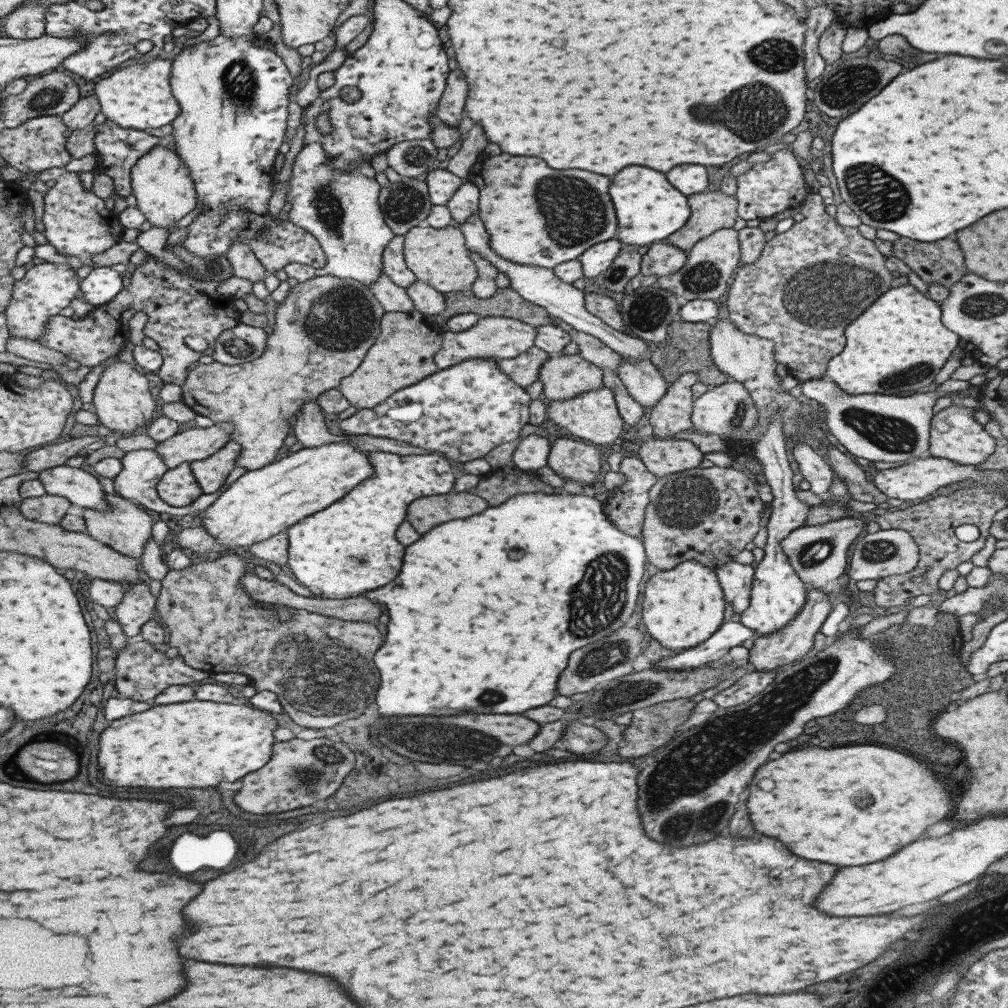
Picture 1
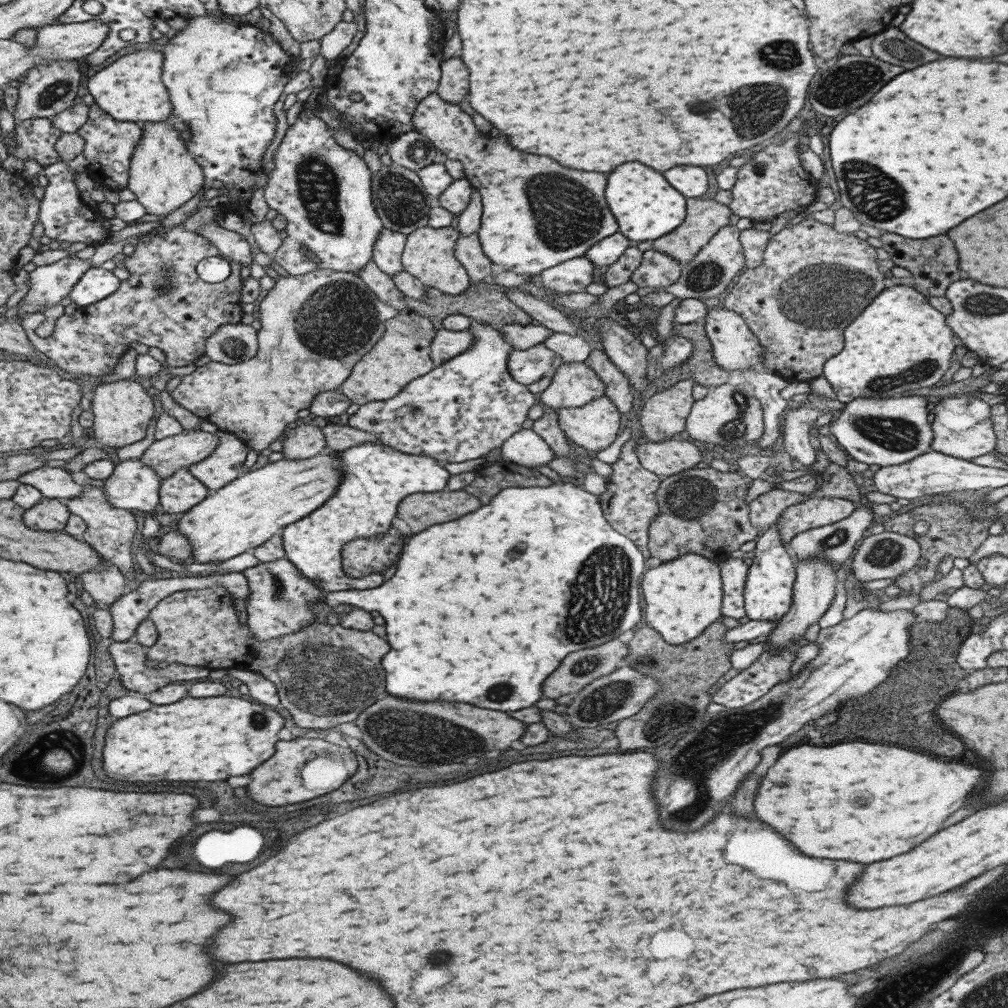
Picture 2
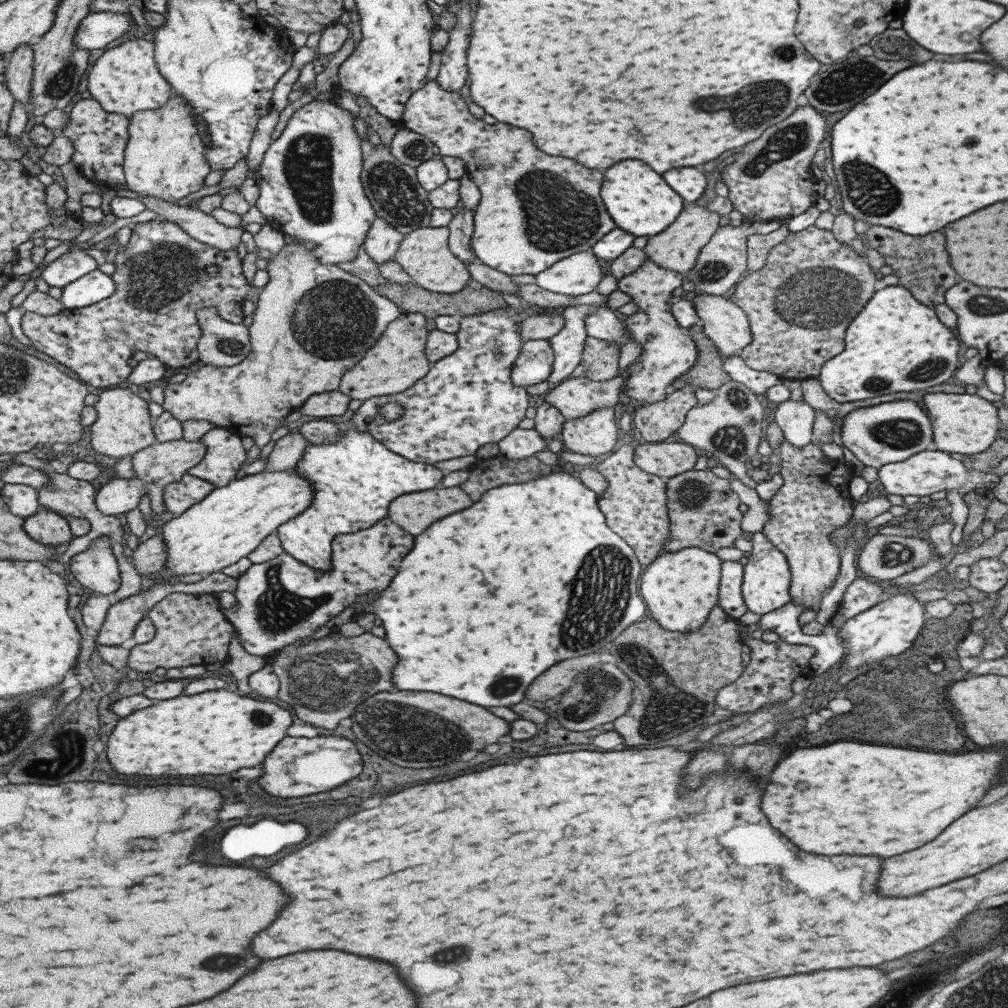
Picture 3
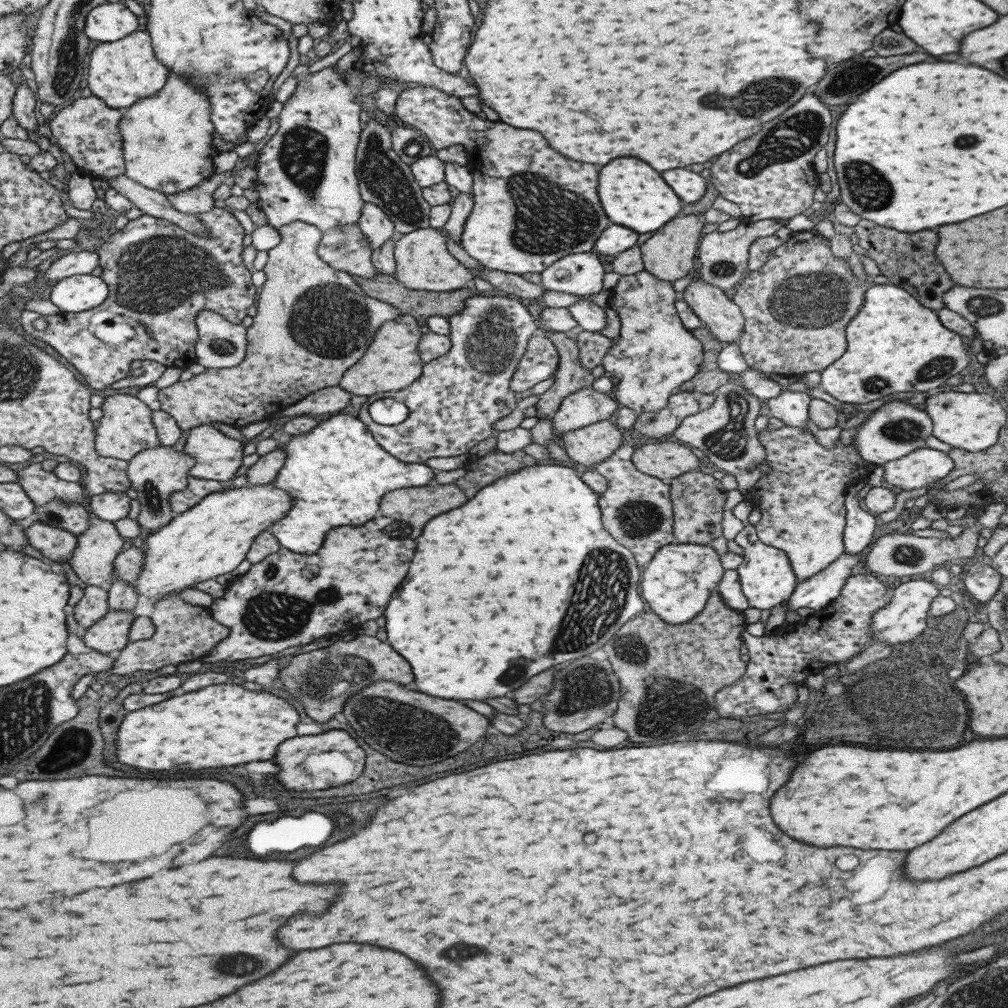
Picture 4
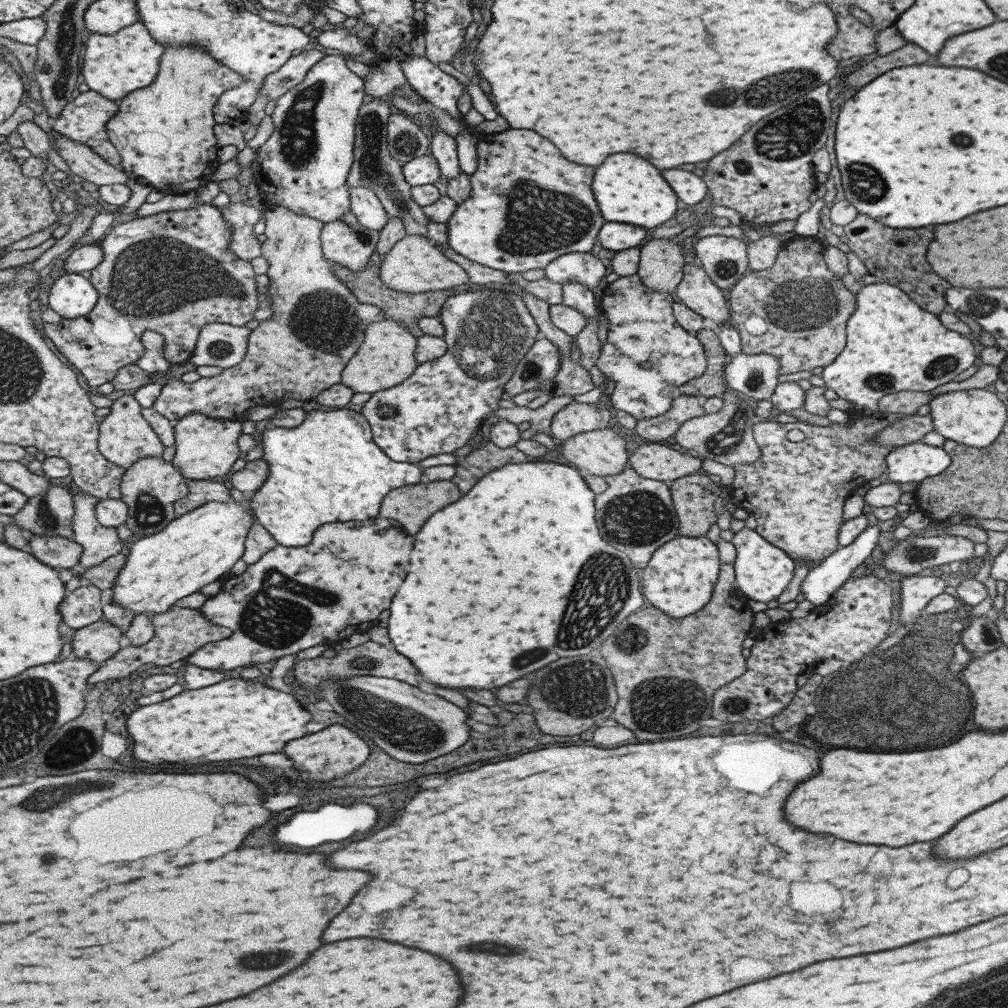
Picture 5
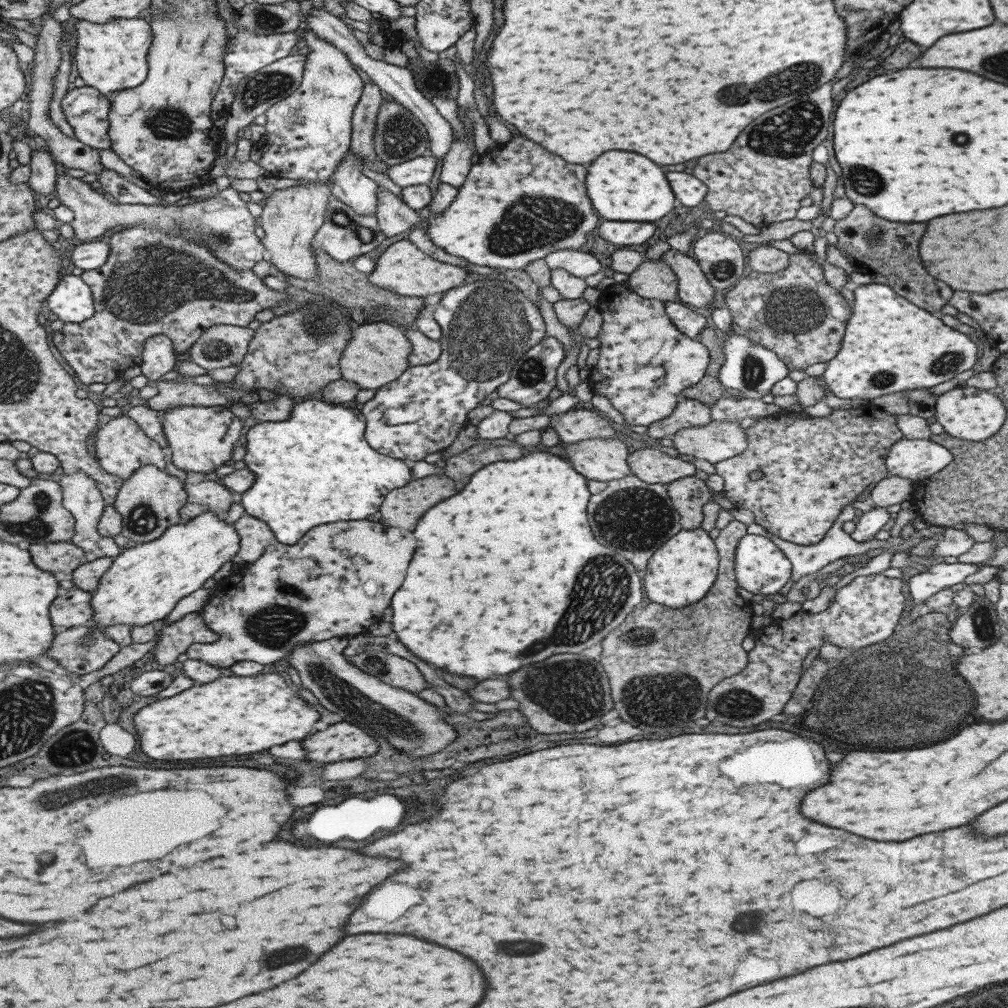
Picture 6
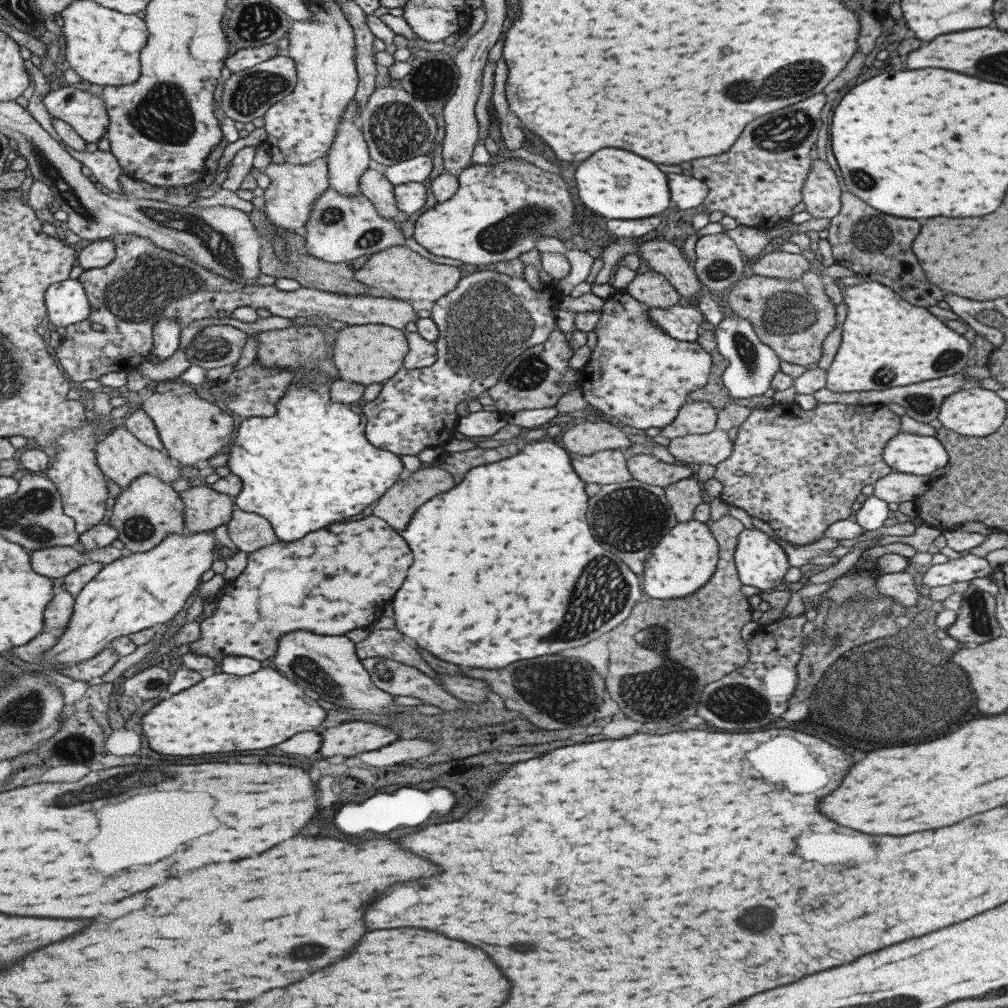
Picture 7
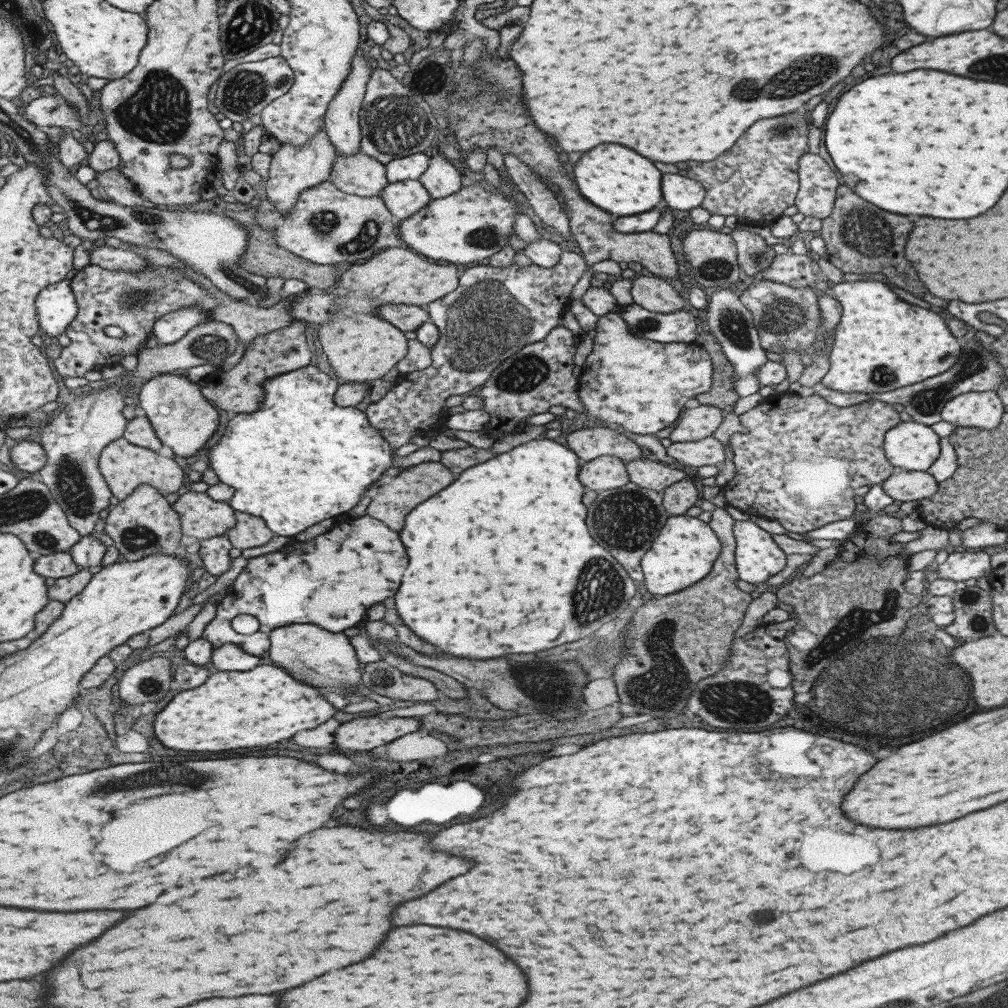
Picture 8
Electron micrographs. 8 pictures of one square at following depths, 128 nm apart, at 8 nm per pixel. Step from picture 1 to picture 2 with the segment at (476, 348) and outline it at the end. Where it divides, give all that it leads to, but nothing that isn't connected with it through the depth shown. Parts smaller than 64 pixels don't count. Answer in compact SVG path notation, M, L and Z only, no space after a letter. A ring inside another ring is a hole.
M509 321L500 328L503 338L511 344L516 351L526 351L539 343L545 343L554 332L546 326L535 326L532 323L524 325L518 321ZM442 328L436 333L430 352L430 359L435 362L436 367L444 364L450 358L470 350L475 342L472 331L468 331L468 329L452 332Z

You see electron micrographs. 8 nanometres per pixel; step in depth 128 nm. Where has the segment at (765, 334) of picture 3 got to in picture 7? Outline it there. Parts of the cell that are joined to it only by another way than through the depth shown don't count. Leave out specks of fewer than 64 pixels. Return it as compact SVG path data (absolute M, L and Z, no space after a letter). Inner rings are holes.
M811 270L804 272L799 280L785 280L784 278L766 278L747 273L737 283L728 295L728 309L734 311L744 320L752 324L757 338L774 350L778 358L790 364L807 367L822 358L822 346L827 336L836 326L836 303L826 294L826 286L820 276Z

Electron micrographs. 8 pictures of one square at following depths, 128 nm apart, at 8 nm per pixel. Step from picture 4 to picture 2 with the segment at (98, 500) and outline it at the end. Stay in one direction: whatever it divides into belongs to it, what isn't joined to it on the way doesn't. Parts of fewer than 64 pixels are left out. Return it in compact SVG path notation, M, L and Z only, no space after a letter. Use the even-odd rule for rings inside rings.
M142 459L126 460L115 466L102 491L112 506L144 510L156 518L161 482L158 473Z

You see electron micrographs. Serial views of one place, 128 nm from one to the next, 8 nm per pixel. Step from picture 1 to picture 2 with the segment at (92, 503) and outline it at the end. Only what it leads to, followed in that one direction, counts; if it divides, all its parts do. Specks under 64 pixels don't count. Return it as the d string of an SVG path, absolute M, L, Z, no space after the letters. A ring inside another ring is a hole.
M44 465L22 475L17 480L21 484L30 484L38 488L46 499L78 498L84 492L84 486L74 482L72 473L64 467Z

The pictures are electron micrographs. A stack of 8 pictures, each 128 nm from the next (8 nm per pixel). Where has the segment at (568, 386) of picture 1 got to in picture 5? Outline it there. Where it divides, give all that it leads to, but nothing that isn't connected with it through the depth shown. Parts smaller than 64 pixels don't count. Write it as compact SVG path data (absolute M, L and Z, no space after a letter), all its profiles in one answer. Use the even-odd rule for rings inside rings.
M604 399L596 403L572 400L552 418L549 433L555 440L565 441L572 435L604 429L612 418L611 408Z

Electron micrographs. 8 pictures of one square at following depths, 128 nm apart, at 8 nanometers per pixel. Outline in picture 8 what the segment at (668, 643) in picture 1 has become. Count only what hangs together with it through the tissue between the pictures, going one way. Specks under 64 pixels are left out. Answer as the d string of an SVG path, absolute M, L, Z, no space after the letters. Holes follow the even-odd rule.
M671 515L662 526L652 548L642 556L646 590L655 596L666 596L684 590L706 578L721 551L721 542L711 526L689 515Z

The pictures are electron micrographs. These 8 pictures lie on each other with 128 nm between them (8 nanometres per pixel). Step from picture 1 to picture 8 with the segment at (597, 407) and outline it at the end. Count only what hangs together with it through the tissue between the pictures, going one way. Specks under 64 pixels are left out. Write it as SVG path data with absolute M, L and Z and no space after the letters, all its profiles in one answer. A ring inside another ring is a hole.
M602 455L591 461L581 462L580 482L586 489L600 491L625 486L631 481L624 461L616 456Z

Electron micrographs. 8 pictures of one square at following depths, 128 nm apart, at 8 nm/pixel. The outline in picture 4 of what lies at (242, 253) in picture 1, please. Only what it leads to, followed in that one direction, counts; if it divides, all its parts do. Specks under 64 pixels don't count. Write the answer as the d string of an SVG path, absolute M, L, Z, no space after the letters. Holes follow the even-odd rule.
M125 174L108 178L107 181L112 188L126 196L134 207L139 208L143 215L169 221L198 237L209 236L211 230L199 220L199 216L175 210L164 193L142 186Z

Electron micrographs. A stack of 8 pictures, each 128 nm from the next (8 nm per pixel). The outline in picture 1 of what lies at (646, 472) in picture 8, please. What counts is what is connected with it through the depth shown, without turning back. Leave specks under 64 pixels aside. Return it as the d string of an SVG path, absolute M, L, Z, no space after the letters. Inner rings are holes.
M653 438L640 441L639 459L657 477L698 467L704 453L686 439Z

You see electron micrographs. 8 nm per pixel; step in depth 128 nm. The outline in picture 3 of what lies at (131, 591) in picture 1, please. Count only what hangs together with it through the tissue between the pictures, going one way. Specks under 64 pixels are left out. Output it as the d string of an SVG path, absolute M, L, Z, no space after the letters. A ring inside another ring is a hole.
M216 571L214 573L207 574L203 576L198 582L191 584L182 583L176 579L163 580L160 583L154 583L150 589L138 592L136 595L132 595L126 599L120 599L120 601L114 601L110 608L108 609L106 620L102 622L102 626L98 630L97 641L100 645L106 646L118 646L122 644L128 638L132 638L133 632L138 626L138 622L147 616L149 609L160 602L163 598L166 598L168 594L172 592L184 593L186 596L192 595L213 595L217 592L234 592L238 586L238 579L234 577L227 576L222 573L222 571Z

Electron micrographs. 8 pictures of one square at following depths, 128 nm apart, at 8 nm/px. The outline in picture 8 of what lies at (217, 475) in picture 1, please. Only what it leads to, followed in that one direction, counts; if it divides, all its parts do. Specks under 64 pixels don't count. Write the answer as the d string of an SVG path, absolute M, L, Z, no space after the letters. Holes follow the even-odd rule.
M172 372L152 376L142 384L139 400L156 436L164 446L170 446L172 452L182 458L188 459L202 452L223 421L220 418L220 409L204 398L201 388L190 381L185 373Z

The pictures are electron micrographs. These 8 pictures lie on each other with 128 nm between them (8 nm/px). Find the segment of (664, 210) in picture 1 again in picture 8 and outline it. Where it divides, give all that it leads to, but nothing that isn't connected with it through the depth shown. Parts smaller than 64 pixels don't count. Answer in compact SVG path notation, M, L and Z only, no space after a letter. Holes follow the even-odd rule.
M620 144L596 146L596 150L584 154L574 168L574 176L580 194L594 206L602 208L604 212L610 212L610 215L628 217L642 212L648 213L650 208L656 208L658 202L662 200L660 170L648 158Z

